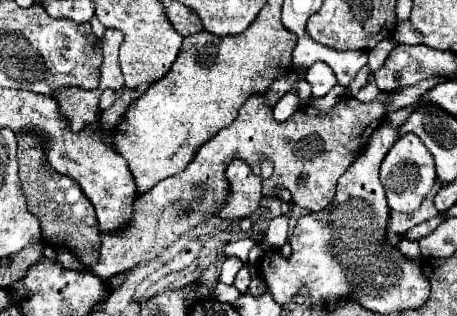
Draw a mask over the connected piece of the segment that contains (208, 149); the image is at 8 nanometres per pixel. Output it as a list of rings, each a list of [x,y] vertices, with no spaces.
[[[384,93],[370,103],[358,103],[356,97],[342,97],[328,113],[318,113],[314,107],[306,105],[296,109],[288,121],[276,123],[272,109],[264,103],[262,95],[252,95],[238,111],[238,117],[204,143],[180,175],[160,181],[148,193],[138,197],[134,223],[130,223],[126,231],[102,233],[100,259],[90,271],[102,281],[108,281],[118,273],[130,271],[138,263],[156,257],[180,235],[214,217],[214,209],[222,207],[226,201],[228,183],[224,169],[234,157],[242,157],[254,173],[260,173],[260,161],[264,157],[274,161],[274,173],[268,181],[264,181],[264,197],[272,197],[278,187],[284,187],[292,193],[292,201],[296,205],[308,211],[324,211],[336,195],[340,175],[364,149],[370,131],[384,121],[390,97],[390,93]]]

